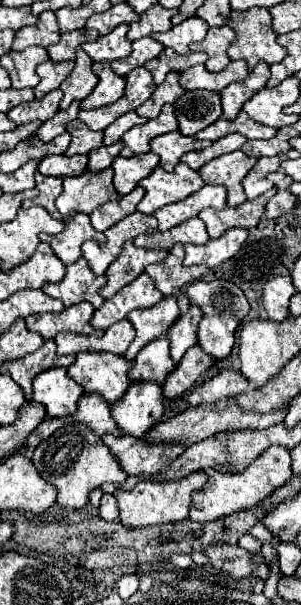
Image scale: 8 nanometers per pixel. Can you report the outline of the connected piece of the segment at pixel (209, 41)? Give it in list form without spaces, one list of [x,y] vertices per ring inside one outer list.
[[[219,26],[219,28],[209,28],[207,36],[201,42],[191,44],[191,52],[207,52],[209,60],[205,62],[209,72],[221,72],[229,66],[229,56],[227,56],[227,48],[231,46],[231,42],[235,42],[237,34],[229,28],[229,26]]]

